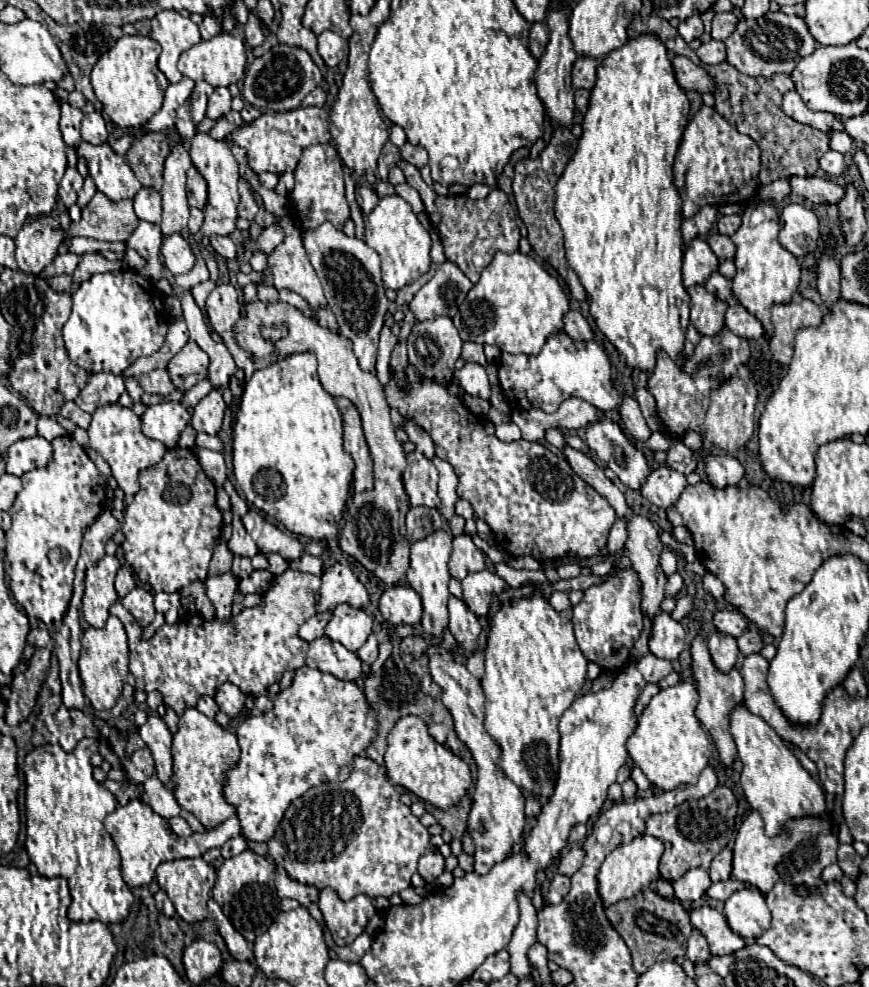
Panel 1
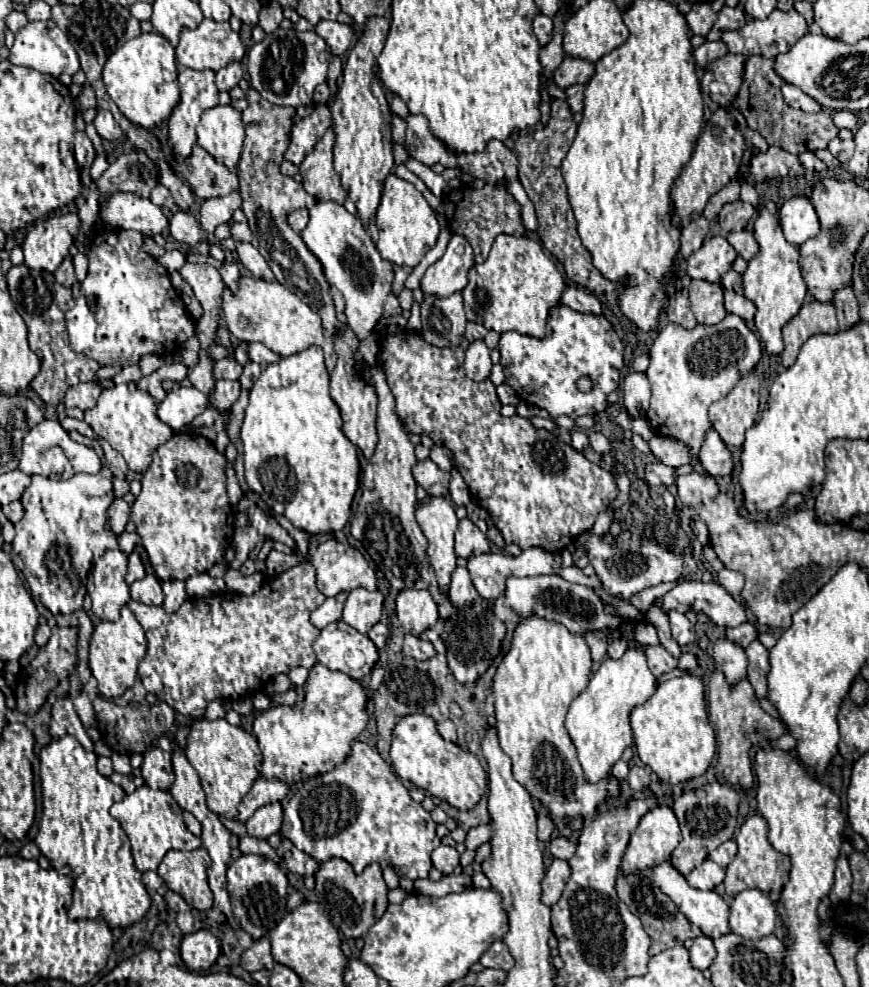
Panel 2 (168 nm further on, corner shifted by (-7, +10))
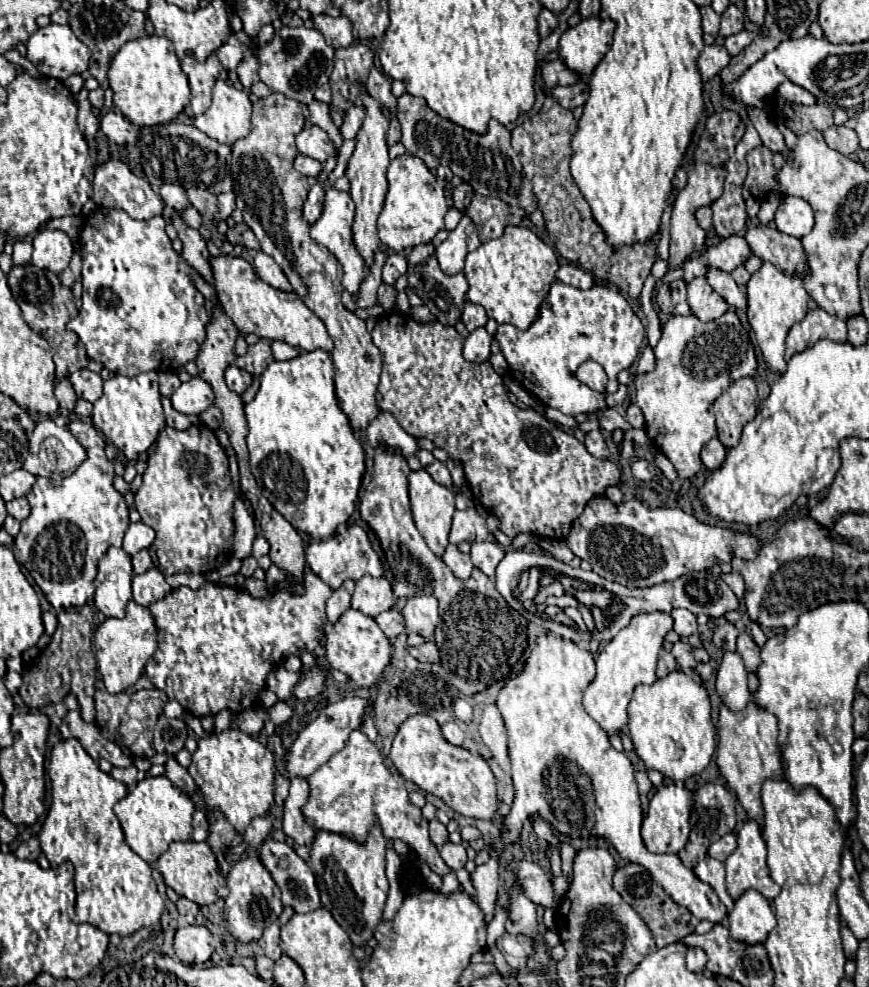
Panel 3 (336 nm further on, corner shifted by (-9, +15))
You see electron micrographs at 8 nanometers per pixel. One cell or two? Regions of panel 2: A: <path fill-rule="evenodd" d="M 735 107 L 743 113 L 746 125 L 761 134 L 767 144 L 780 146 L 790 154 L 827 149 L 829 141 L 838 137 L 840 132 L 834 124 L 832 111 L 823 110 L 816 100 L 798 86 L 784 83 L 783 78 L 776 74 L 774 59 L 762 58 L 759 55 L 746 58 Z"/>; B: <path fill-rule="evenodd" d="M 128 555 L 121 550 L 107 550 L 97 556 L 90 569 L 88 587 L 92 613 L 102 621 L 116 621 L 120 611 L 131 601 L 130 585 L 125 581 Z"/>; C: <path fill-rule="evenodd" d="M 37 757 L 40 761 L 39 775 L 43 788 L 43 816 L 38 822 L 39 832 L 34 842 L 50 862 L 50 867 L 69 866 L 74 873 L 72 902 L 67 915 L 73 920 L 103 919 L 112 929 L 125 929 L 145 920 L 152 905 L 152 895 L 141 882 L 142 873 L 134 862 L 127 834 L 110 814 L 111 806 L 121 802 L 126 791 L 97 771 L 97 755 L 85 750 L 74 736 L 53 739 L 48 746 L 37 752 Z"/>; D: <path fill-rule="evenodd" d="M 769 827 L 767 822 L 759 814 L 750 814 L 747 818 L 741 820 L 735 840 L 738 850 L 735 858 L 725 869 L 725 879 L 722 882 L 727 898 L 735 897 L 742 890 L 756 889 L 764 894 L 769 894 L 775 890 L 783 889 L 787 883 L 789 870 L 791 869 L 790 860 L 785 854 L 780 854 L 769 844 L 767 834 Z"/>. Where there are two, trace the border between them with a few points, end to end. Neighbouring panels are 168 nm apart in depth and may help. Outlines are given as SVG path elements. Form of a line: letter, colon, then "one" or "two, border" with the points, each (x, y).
A: two, border (784, 83), (780, 91), (783, 100), (790, 107), (808, 112), (822, 109)
B: one
C: one
D: one

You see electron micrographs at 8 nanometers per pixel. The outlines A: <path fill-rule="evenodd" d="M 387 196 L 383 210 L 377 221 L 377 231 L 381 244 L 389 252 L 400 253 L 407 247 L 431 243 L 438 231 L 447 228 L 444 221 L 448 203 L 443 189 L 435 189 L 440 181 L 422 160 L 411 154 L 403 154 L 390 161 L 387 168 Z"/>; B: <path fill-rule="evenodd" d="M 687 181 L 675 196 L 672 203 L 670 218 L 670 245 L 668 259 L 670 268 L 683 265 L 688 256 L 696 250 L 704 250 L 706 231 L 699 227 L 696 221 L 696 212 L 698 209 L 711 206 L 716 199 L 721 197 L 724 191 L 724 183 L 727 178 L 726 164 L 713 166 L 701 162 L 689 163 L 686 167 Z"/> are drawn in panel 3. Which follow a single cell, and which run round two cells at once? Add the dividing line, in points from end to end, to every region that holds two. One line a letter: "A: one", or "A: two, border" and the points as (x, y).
A: one
B: one

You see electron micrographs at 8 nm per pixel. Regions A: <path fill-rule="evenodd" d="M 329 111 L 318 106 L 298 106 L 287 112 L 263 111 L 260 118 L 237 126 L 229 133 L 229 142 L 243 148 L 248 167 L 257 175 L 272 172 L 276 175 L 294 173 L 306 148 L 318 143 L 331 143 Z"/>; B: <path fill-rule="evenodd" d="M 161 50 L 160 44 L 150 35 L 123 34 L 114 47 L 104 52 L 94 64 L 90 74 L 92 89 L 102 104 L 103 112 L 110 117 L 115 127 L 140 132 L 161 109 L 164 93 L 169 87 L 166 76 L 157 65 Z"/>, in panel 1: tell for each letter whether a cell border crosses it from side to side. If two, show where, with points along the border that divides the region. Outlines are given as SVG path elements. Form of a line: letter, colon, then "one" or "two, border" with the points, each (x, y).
A: one
B: one

